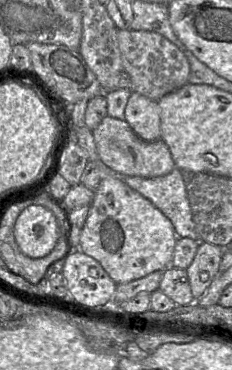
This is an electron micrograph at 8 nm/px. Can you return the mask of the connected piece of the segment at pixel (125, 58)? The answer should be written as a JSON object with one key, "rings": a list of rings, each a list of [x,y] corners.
{"rings":[[[118,30],[123,68],[131,78],[131,90],[154,101],[188,84],[190,63],[184,53],[164,36],[149,31]]]}

